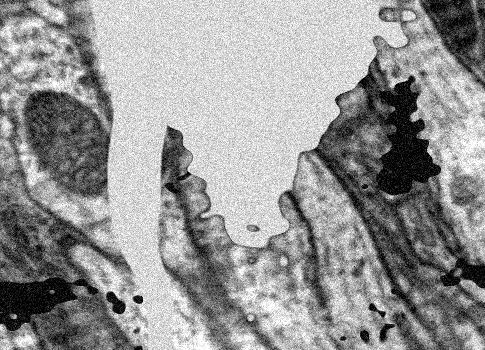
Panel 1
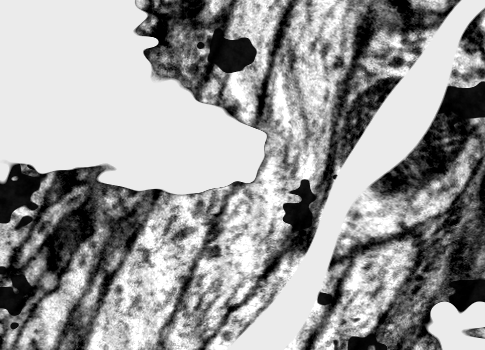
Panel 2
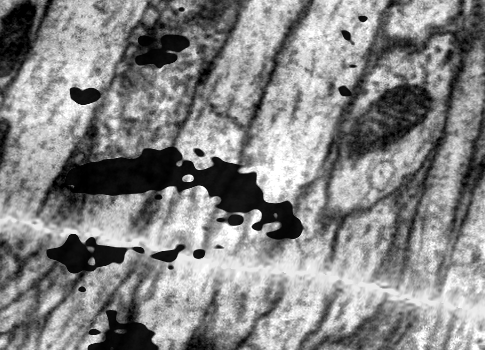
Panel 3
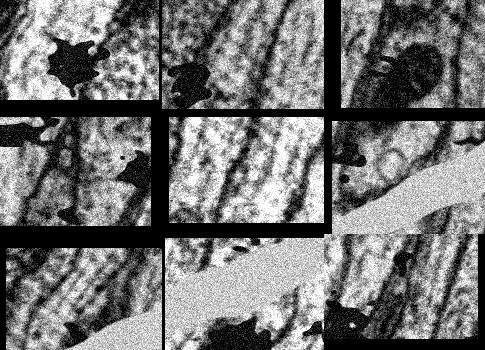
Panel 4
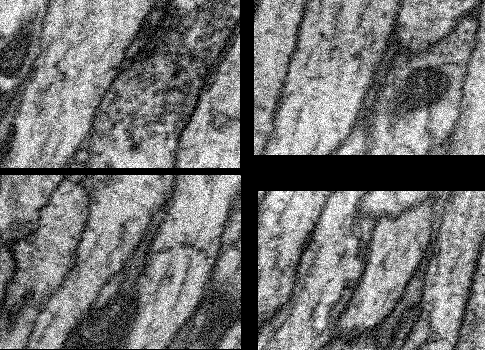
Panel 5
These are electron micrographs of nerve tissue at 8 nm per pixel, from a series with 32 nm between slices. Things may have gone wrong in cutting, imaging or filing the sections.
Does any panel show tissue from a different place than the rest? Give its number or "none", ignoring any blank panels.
none

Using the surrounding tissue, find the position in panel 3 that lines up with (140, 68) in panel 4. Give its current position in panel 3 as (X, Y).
(143, 105)

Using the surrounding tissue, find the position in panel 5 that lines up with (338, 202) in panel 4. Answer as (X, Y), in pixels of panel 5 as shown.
(351, 226)

